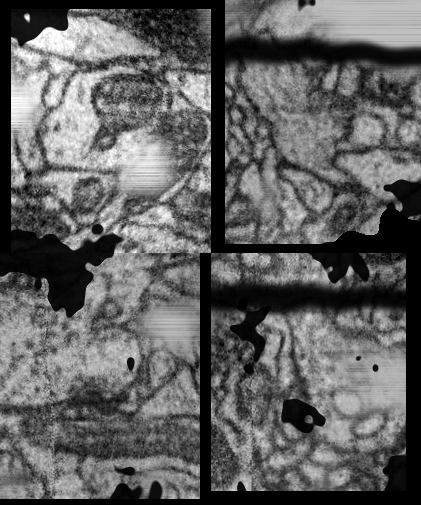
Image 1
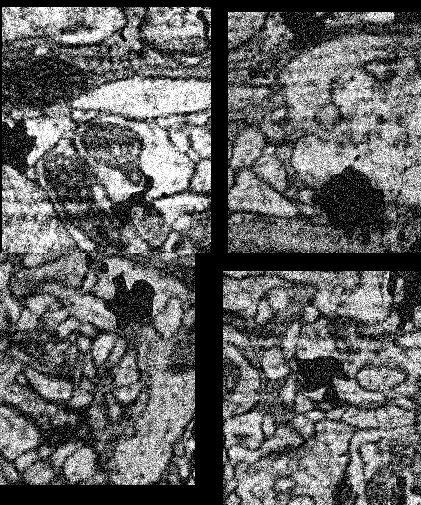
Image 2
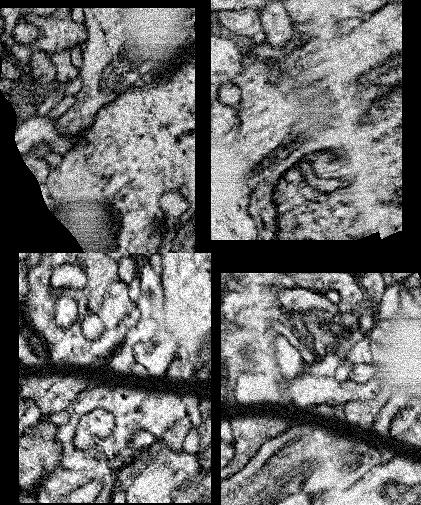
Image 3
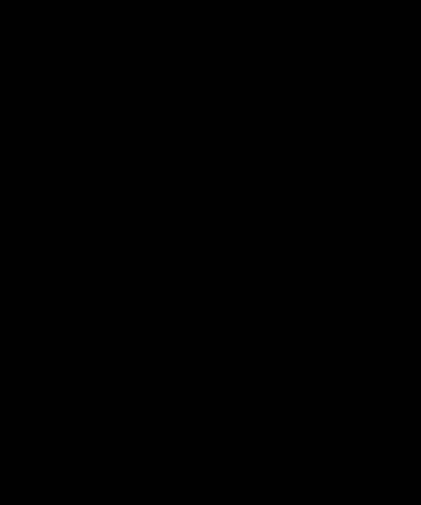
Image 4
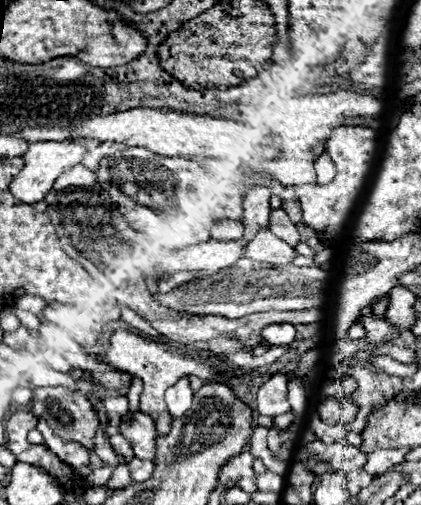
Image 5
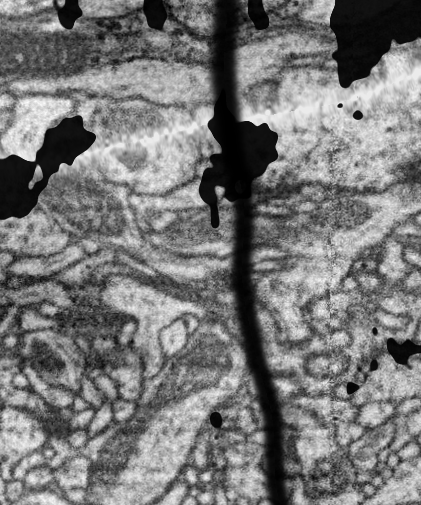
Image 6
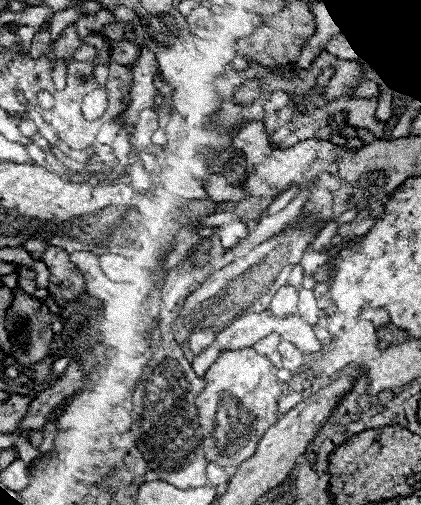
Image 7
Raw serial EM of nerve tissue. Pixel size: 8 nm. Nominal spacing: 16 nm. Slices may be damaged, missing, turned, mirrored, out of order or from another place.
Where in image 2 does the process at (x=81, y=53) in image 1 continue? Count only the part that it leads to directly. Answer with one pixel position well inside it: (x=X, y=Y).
(x=139, y=97)

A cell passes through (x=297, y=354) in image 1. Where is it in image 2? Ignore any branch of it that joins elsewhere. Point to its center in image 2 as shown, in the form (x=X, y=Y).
(x=317, y=465)

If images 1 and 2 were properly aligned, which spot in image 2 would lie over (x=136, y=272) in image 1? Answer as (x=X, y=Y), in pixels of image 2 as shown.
(x=302, y=84)

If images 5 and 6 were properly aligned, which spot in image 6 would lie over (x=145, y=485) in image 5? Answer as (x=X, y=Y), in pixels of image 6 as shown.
(x=126, y=426)

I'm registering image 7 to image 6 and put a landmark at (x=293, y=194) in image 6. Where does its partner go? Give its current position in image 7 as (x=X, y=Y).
(x=349, y=235)

